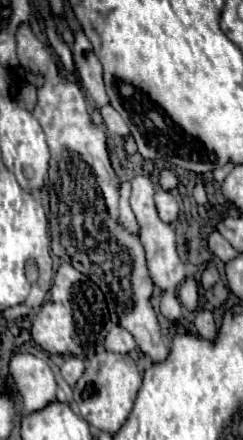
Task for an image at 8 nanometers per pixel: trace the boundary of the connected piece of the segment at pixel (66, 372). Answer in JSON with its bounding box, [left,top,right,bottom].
[60,357,84,385]

